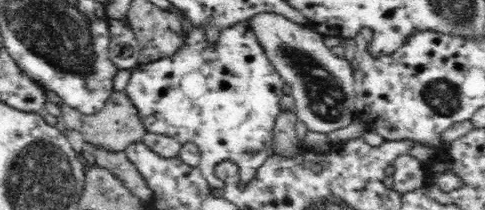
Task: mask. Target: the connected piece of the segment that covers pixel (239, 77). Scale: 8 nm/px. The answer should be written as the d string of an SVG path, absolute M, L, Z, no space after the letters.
M241 23L228 28L214 41L208 41L196 31L186 48L160 60L140 63L133 69L130 84L125 90L140 110L148 132L174 138L181 144L194 142L198 146L201 154L198 167L209 182L211 192L216 192L225 185L214 173L218 163L225 160L236 162L240 180L247 183L254 180L258 168L275 153L274 128L282 112L280 102L284 98L284 88L286 83L270 64L252 31L246 23Z

